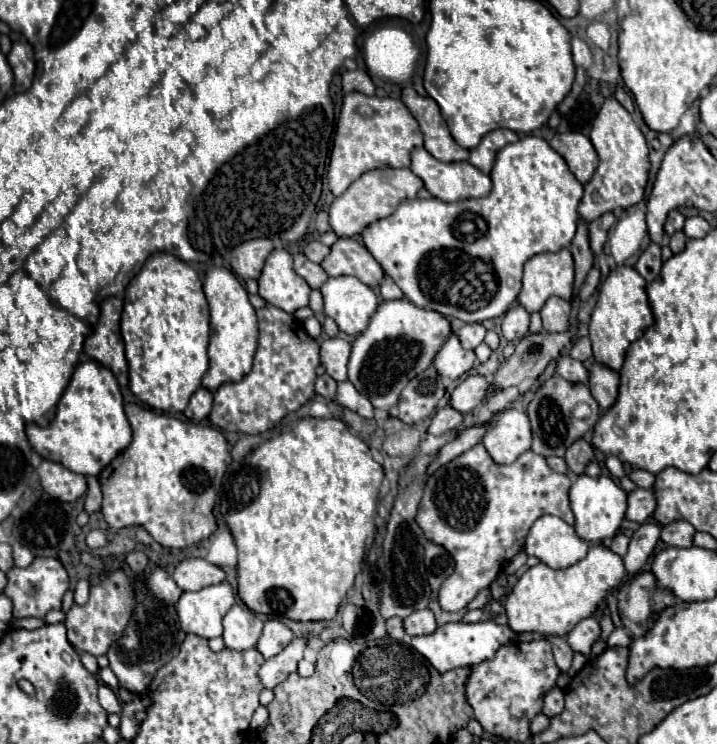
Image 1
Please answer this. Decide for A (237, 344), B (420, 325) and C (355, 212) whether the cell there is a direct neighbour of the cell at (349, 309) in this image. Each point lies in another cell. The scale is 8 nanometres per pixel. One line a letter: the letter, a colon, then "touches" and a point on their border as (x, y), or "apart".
A: apart
B: touches (369, 319)
C: apart

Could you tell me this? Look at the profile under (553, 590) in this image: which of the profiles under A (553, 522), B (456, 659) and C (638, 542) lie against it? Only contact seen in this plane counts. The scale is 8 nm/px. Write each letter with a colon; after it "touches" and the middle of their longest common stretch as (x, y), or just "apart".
A: touches (566, 567)
B: touches (512, 629)
C: touches (624, 568)

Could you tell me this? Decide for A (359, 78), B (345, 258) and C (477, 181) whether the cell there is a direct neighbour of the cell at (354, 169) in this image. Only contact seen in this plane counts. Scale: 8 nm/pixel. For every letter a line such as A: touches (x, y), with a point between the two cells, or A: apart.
A: touches (360, 92)
B: apart
C: touches (411, 154)

